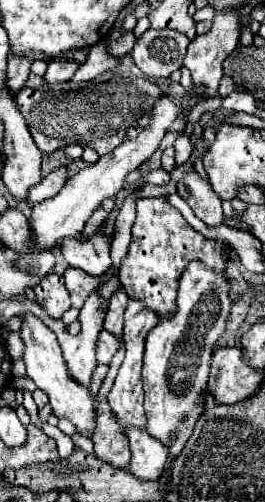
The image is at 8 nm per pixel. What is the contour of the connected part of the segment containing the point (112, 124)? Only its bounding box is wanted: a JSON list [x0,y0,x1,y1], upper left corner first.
[16,76,162,156]

